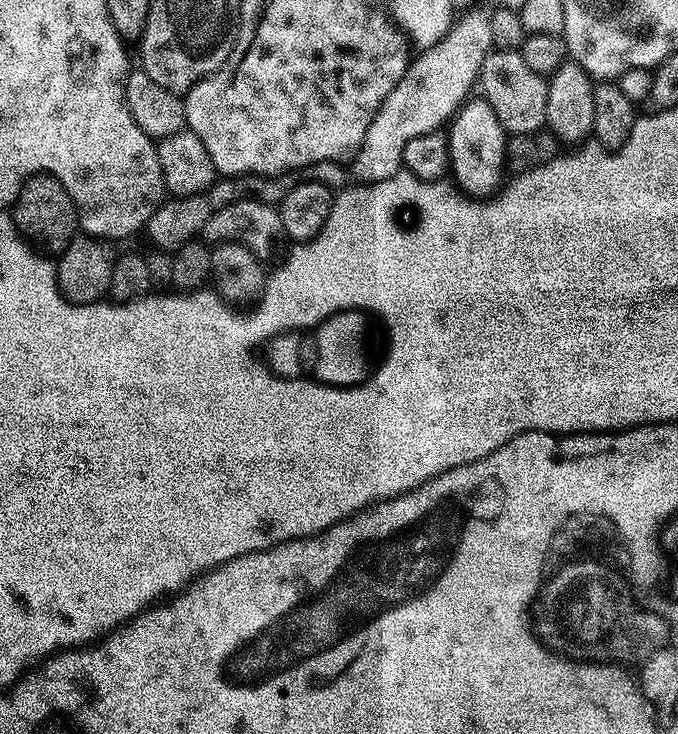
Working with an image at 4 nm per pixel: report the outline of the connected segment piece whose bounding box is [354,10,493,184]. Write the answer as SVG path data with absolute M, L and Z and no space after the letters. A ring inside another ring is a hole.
M465 11L461 15L465 16L461 20L459 17L437 44L423 49L420 57L409 63L406 74L402 74L398 86L394 86L386 98L354 157L354 176L360 179L357 181L373 184L395 176L404 163L406 142L418 138L418 134L441 131L473 95L480 79L482 62L486 62L493 47L491 15L487 11L472 11Z

